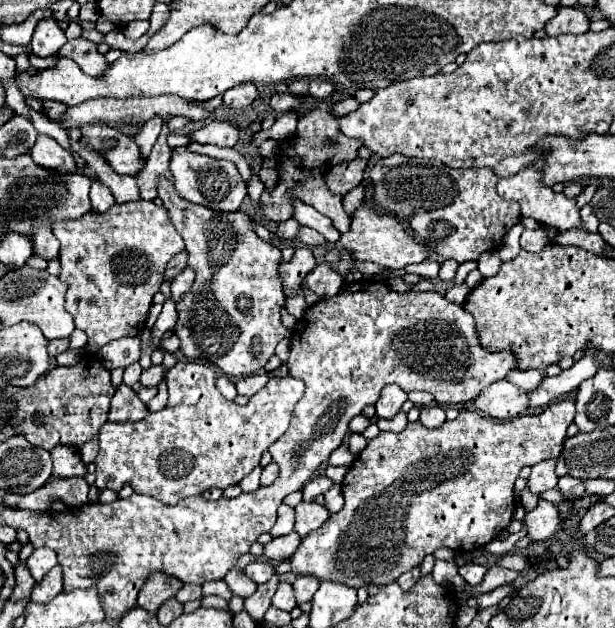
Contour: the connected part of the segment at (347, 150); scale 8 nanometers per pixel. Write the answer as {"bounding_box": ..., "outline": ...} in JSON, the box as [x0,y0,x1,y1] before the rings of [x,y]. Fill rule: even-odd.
{"bounding_box":[259,100,363,232],"outline":[[[325,100],[325,102],[319,102],[315,108],[303,112],[299,116],[299,124],[297,124],[295,134],[279,146],[277,186],[273,190],[265,188],[263,196],[259,200],[261,214],[267,220],[273,220],[277,224],[289,220],[293,216],[293,202],[299,200],[299,202],[313,206],[323,216],[331,218],[333,226],[339,232],[349,230],[351,218],[343,210],[343,196],[329,192],[329,188],[325,184],[325,174],[331,166],[341,164],[341,162],[351,162],[353,158],[357,158],[357,150],[363,146],[363,140],[353,140],[353,138],[343,136],[343,132],[339,132],[339,116],[333,112],[333,104],[335,102]],[[325,140],[329,140],[329,142],[325,142]]]}

